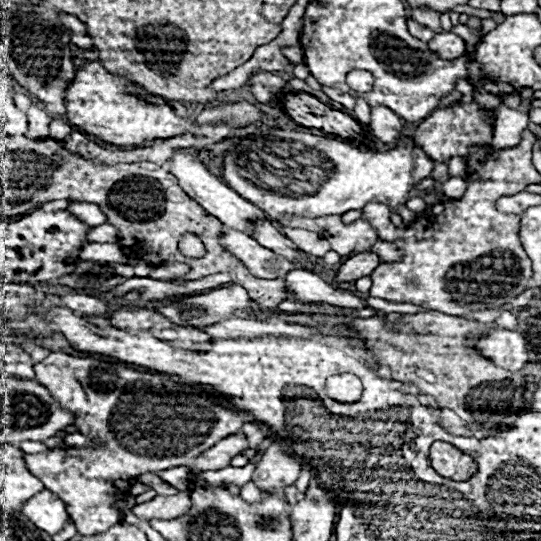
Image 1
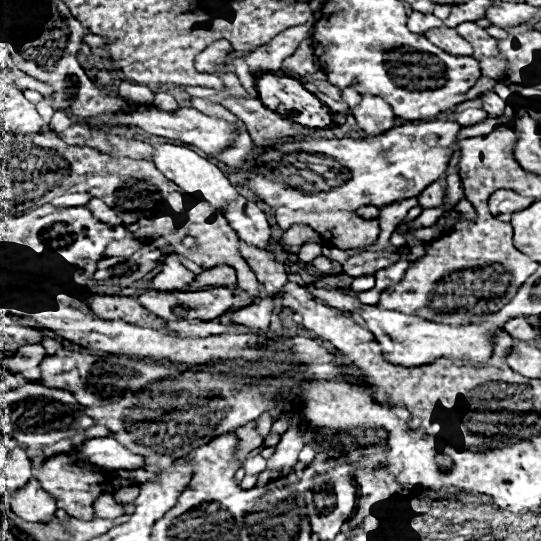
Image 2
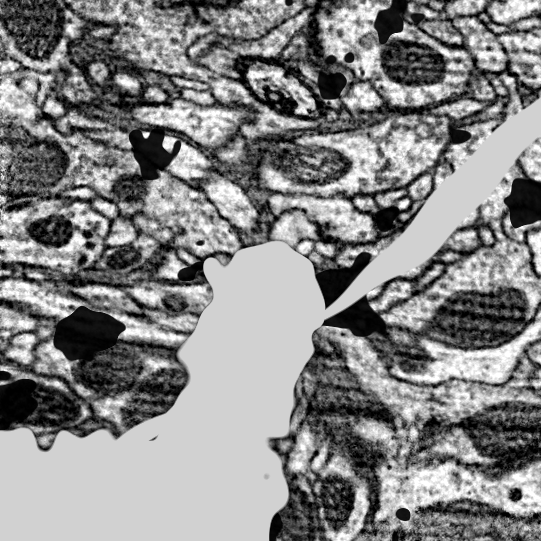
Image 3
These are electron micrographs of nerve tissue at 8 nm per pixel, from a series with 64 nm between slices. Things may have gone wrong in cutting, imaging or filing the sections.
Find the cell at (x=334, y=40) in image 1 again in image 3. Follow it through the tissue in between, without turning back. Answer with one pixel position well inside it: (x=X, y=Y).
(x=360, y=26)

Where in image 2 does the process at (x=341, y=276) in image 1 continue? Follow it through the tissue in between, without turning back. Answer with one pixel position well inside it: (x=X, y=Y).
(x=366, y=264)

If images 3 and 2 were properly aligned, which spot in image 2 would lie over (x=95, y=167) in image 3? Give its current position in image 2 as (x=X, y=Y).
(x=101, y=175)

